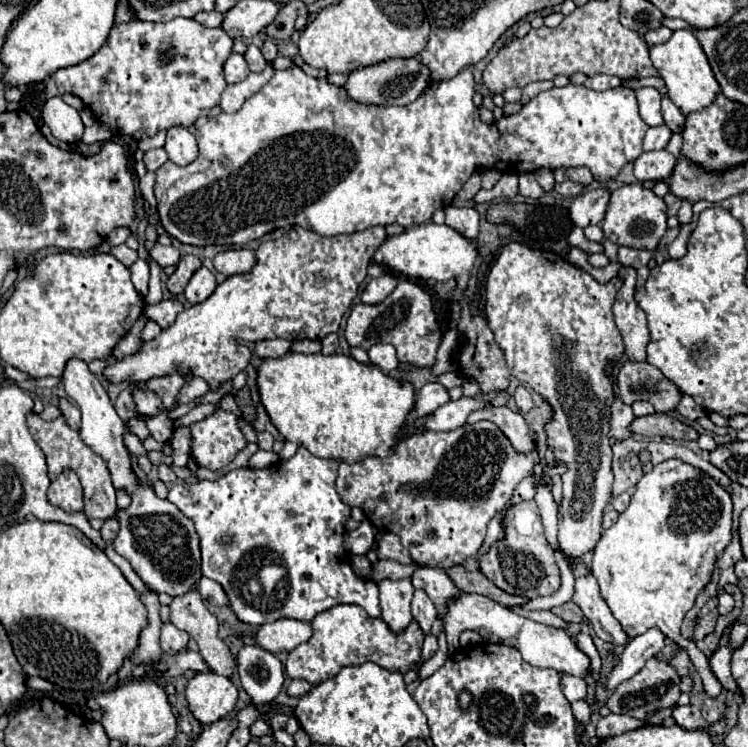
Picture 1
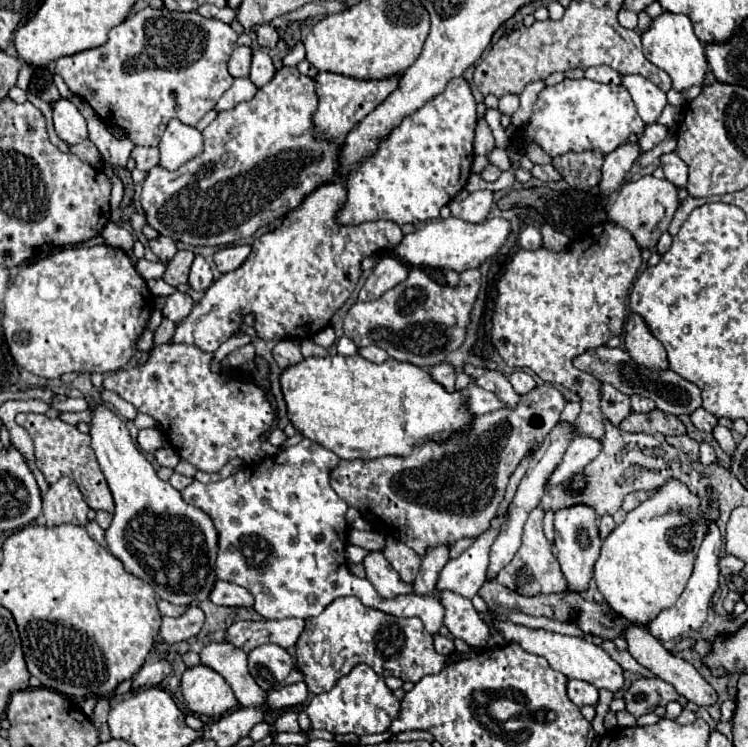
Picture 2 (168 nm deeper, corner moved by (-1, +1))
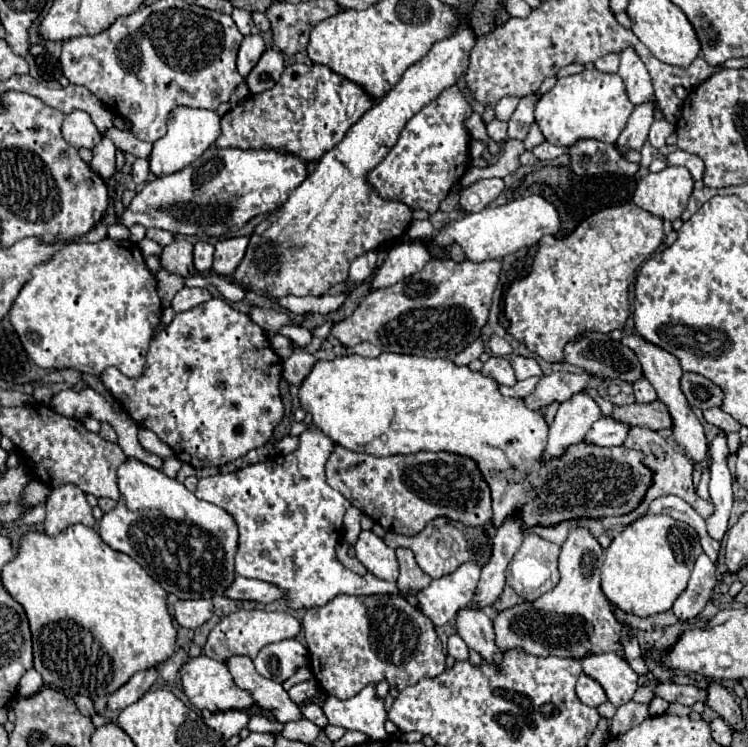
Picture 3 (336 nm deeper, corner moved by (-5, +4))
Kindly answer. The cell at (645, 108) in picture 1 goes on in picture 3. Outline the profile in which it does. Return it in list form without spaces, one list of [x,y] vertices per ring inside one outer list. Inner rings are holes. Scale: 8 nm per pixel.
[[[626,48],[620,60],[620,78],[626,84],[626,92],[632,104],[646,104],[646,102],[654,102],[656,104],[656,94],[654,94],[654,86],[650,80],[650,74],[646,70],[646,66],[642,64],[642,60],[638,58],[638,54],[632,48]]]

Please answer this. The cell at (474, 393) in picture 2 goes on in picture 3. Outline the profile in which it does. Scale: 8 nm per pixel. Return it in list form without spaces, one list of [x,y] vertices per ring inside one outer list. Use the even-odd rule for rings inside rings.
[[[528,378],[522,382],[516,382],[514,386],[500,386],[502,396],[512,396],[512,398],[526,398],[528,394],[532,394],[532,390],[536,388],[538,378]]]

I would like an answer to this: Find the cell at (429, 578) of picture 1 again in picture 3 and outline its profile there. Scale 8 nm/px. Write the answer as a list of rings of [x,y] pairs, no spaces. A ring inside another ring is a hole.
[[[462,608],[456,614],[456,632],[468,644],[468,648],[476,650],[484,660],[500,662],[502,652],[494,644],[494,628],[492,620],[486,616],[482,608]]]

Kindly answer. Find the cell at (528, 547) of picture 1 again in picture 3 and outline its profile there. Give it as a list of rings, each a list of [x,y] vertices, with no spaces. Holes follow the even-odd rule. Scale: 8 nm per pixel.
[[[528,532],[506,574],[506,584],[522,598],[536,600],[558,584],[560,546]]]

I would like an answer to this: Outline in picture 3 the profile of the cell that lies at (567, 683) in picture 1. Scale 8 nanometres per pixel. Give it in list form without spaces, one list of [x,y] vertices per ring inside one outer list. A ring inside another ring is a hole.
[[[582,674],[582,676],[578,678],[578,682],[576,682],[576,694],[578,694],[578,698],[580,698],[586,706],[594,706],[594,708],[608,700],[604,688],[602,688],[594,678],[590,678],[590,676],[586,676],[586,674]]]

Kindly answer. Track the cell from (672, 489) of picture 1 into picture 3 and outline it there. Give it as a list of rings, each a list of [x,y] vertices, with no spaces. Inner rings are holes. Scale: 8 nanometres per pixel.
[[[644,514],[628,524],[606,548],[606,560],[600,568],[602,592],[614,606],[636,616],[666,612],[686,588],[700,554],[700,538],[692,526],[666,514]]]

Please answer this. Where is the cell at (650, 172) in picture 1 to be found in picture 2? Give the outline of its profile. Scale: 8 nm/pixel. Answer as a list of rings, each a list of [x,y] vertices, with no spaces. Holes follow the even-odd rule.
[[[676,153],[662,155],[660,163],[666,173],[666,179],[672,181],[676,187],[684,187],[688,183],[688,165]]]

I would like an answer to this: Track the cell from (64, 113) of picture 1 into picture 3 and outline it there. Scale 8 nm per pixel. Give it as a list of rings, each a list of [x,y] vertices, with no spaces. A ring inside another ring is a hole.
[[[74,110],[64,116],[62,136],[74,148],[92,148],[102,138],[96,126],[92,124],[90,116],[82,110]]]

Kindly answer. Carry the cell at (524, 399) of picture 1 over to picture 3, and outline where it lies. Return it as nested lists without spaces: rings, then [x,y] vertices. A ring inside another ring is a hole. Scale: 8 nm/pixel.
[[[516,356],[512,360],[512,368],[516,372],[516,380],[526,380],[526,378],[532,378],[532,376],[542,376],[542,370],[540,370],[540,366],[538,366],[538,362],[534,358]]]

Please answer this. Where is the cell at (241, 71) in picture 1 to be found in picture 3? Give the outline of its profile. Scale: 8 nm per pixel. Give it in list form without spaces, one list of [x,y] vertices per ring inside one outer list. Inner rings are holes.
[[[250,34],[242,40],[242,46],[238,50],[238,72],[246,78],[250,74],[250,70],[256,66],[258,58],[262,56],[262,52],[266,50],[264,40],[260,34]]]

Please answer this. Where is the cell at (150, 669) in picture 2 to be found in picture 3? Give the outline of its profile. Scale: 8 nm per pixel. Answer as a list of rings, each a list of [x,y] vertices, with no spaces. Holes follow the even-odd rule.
[[[148,668],[144,672],[136,672],[118,692],[114,692],[108,698],[108,708],[110,710],[122,710],[122,708],[134,704],[154,684],[156,678],[158,678],[156,668]]]

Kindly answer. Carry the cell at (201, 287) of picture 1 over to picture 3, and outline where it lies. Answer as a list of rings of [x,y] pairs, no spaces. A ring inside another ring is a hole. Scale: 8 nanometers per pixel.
[[[198,242],[194,246],[194,268],[196,268],[196,272],[204,274],[204,272],[212,270],[212,262],[214,262],[214,246],[208,242]]]

